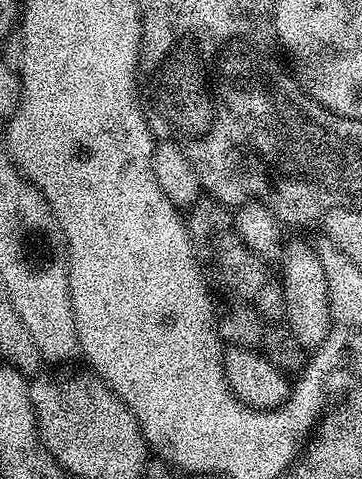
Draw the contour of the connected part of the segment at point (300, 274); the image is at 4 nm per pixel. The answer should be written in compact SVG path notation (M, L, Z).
M293 239L289 243L288 240L283 247L284 263L285 272L279 276L283 297L287 297L287 313L284 322L307 349L323 347L325 338L335 326L335 320L327 297L327 273L323 273L317 248L312 242L304 243L301 239Z

